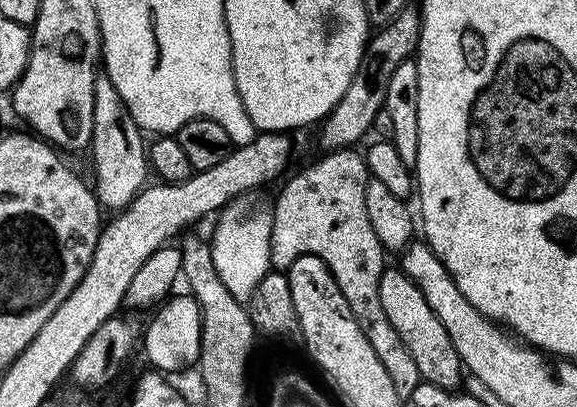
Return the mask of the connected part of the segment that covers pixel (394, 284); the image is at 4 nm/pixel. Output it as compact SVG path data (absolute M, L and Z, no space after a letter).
M385 268L378 292L382 296L382 309L386 311L390 324L394 324L394 332L402 336L402 344L406 344L410 356L414 356L414 364L418 364L421 379L443 390L459 391L466 371L460 365L458 352L454 352L454 344L450 344L450 336L446 336L446 328L442 328L442 320L434 316L418 284L414 284L414 280L399 268Z

